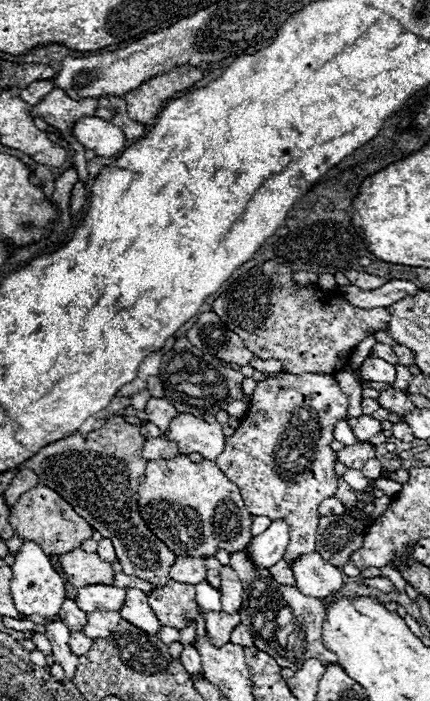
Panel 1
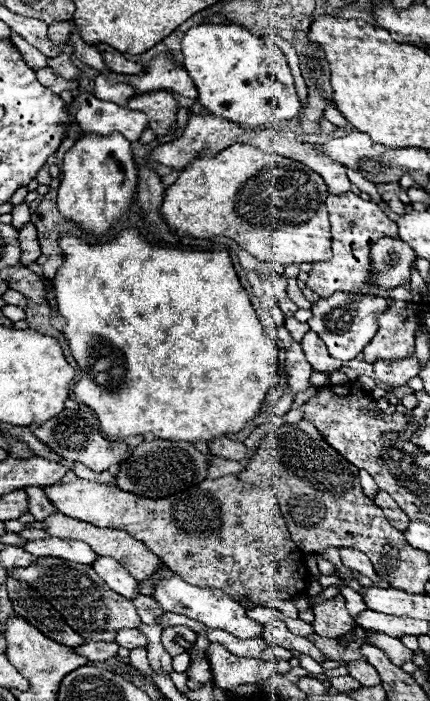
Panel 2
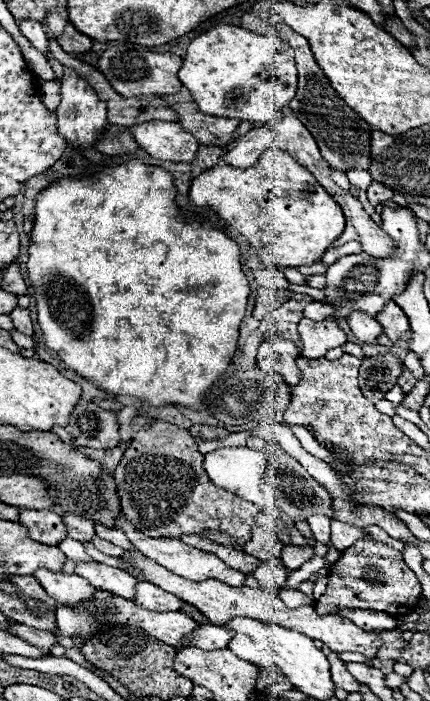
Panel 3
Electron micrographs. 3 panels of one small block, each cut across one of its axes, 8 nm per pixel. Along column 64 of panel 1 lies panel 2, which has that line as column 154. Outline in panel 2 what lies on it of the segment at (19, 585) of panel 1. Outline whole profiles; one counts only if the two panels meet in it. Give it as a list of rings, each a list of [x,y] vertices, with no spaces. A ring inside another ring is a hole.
[[[170,574],[166,580],[158,580],[154,586],[154,600],[158,600],[162,604],[162,608],[166,612],[174,612],[174,614],[182,614],[186,618],[198,620],[202,624],[206,624],[208,628],[216,628],[216,630],[224,630],[224,632],[232,632],[232,636],[240,638],[240,640],[248,640],[248,638],[262,638],[264,630],[262,624],[248,618],[246,608],[242,608],[236,600],[232,600],[228,594],[224,594],[222,590],[216,588],[198,588],[192,586],[184,580],[180,580],[180,576]]]

